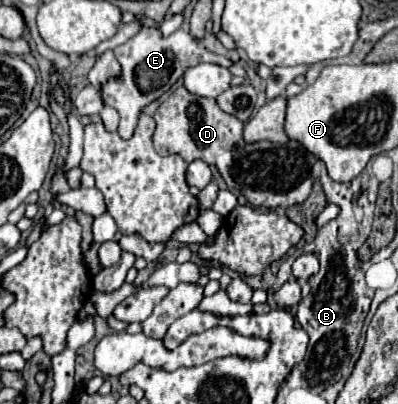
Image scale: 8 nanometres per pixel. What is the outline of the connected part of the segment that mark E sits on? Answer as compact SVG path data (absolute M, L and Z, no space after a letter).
M140 28L136 36L132 36L128 42L120 44L114 50L114 56L122 66L122 74L118 78L108 80L102 86L102 100L106 106L112 106L118 110L120 114L118 136L124 140L132 138L142 108L154 102L156 98L160 98L164 92L168 92L190 66L196 66L202 62L214 62L228 68L232 64L226 56L212 54L210 50L206 50L202 44L198 44L192 38L190 32L182 28L170 36L162 36L158 28Z

